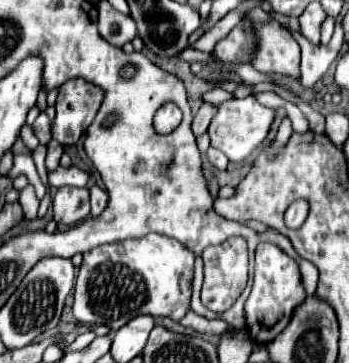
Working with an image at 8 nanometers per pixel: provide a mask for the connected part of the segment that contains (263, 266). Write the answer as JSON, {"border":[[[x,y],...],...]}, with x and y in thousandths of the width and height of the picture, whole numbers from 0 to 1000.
{"border":[[[756,664],[739,669],[734,736],[728,736],[728,785],[722,785],[722,807],[705,829],[705,846],[699,846],[705,851],[711,923],[739,950],[768,950],[831,890],[842,851],[860,835],[871,835],[871,824],[877,824],[877,802],[871,802],[871,780],[865,780],[865,758],[860,758],[860,736],[854,736],[848,713],[808,697],[779,669],[756,669]]]}

